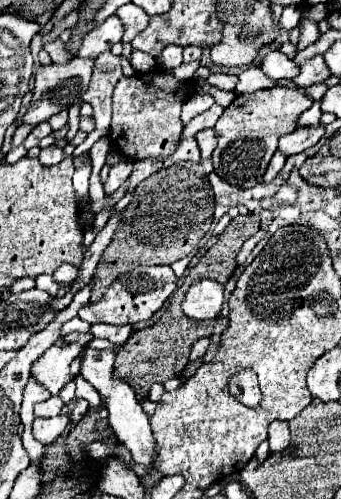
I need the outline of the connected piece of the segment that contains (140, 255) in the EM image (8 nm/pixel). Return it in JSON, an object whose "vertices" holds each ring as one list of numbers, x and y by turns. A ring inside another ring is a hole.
{"vertices":[[183,161,183,163,171,165,169,169,161,169,161,171,153,173,149,179,145,179,133,193,135,193,135,199,127,207,127,211,125,211,125,215,123,215,123,219,119,223,119,231,117,231,115,239,109,243,107,251,103,253,103,257,101,257,99,265,97,265,91,303,99,301,103,297,103,293,107,291,107,287,121,273,127,273,137,265,171,265,171,263,187,257,211,229,215,201,213,201,213,189,209,185,207,173,205,173,201,163]]}

